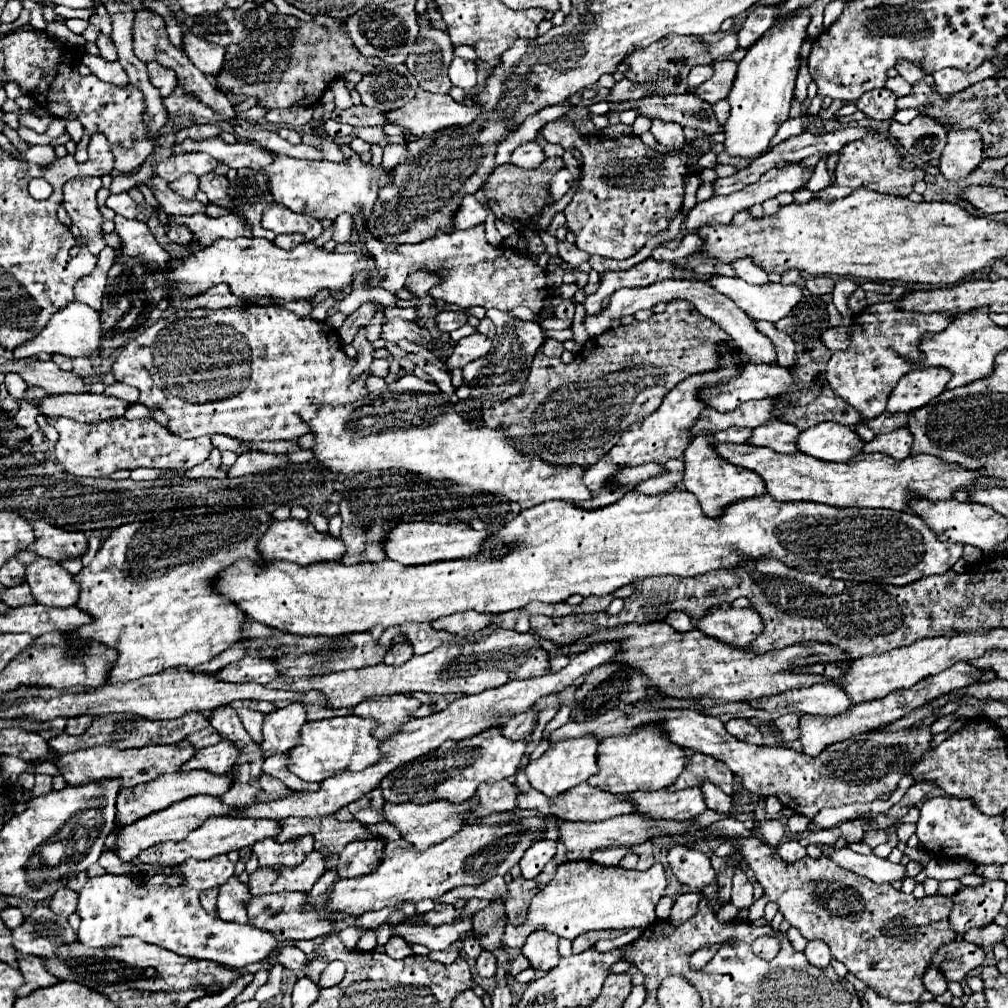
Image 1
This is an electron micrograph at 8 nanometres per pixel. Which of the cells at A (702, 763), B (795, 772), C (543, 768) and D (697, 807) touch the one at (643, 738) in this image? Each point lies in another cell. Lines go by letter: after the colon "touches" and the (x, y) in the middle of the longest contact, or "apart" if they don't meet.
A: touches (679, 774)
B: touches (644, 726)
C: touches (597, 761)
D: touches (646, 791)

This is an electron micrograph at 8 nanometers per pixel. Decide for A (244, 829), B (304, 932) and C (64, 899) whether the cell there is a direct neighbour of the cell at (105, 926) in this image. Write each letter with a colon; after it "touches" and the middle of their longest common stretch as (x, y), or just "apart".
A: touches (198, 859)
B: touches (264, 930)
C: touches (77, 901)

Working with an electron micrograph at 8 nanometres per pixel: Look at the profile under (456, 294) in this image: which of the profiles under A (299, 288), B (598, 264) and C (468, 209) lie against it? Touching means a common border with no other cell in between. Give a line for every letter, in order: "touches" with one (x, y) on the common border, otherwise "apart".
A: touches (375, 266)
B: apart
C: touches (469, 227)

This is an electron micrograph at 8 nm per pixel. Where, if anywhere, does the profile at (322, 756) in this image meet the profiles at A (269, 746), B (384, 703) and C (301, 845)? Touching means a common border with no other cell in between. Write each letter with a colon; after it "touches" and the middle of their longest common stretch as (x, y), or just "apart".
A: touches (299, 738)
B: touches (373, 728)
C: apart

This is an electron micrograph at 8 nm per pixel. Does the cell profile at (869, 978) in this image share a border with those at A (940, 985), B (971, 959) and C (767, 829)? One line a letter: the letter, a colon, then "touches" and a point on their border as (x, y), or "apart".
A: touches (922, 979)
B: touches (938, 948)
C: touches (765, 842)

